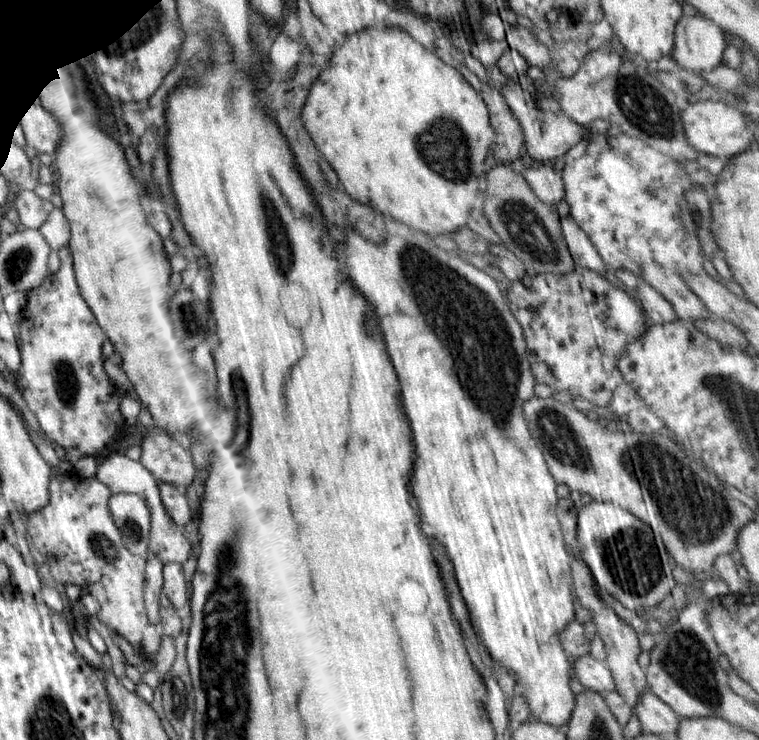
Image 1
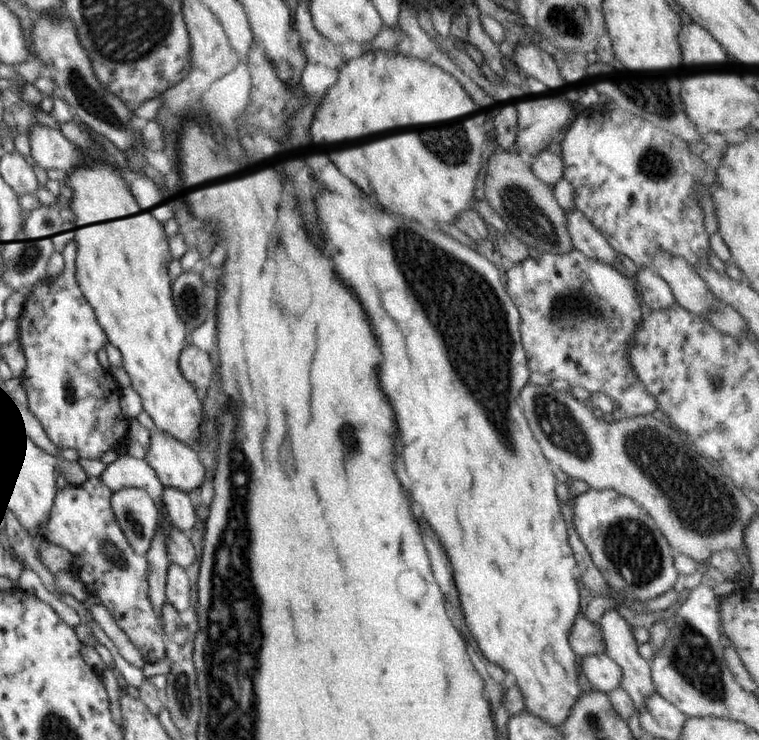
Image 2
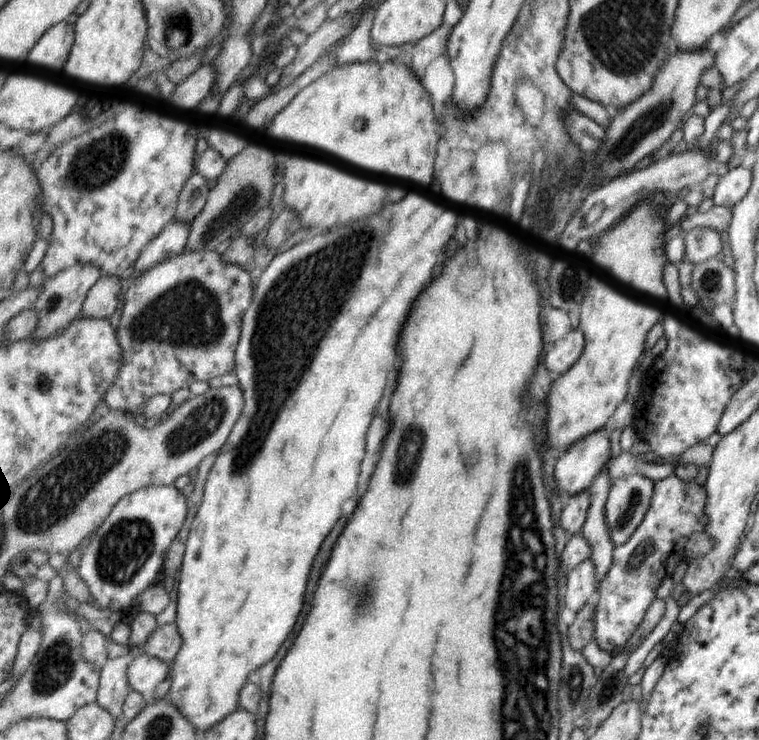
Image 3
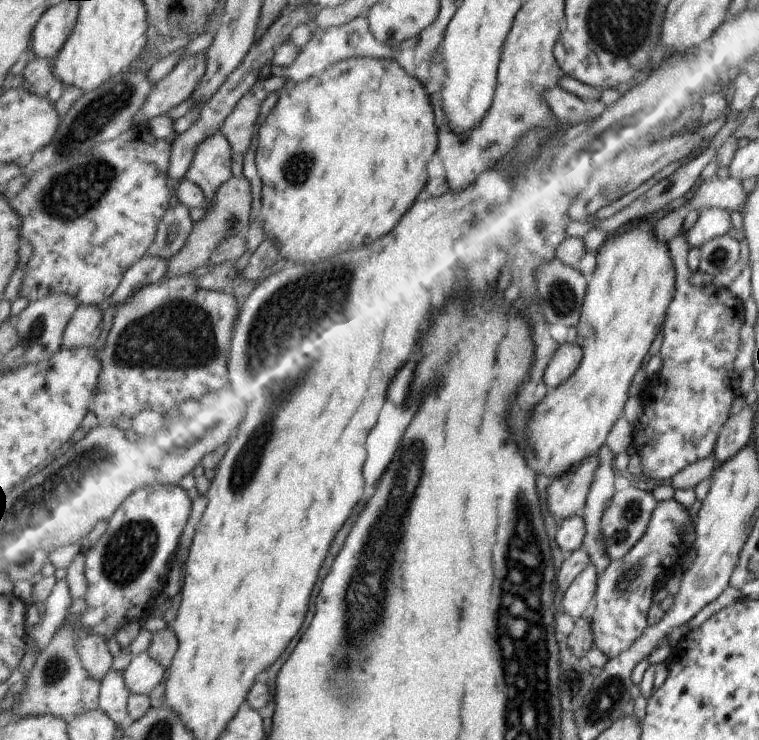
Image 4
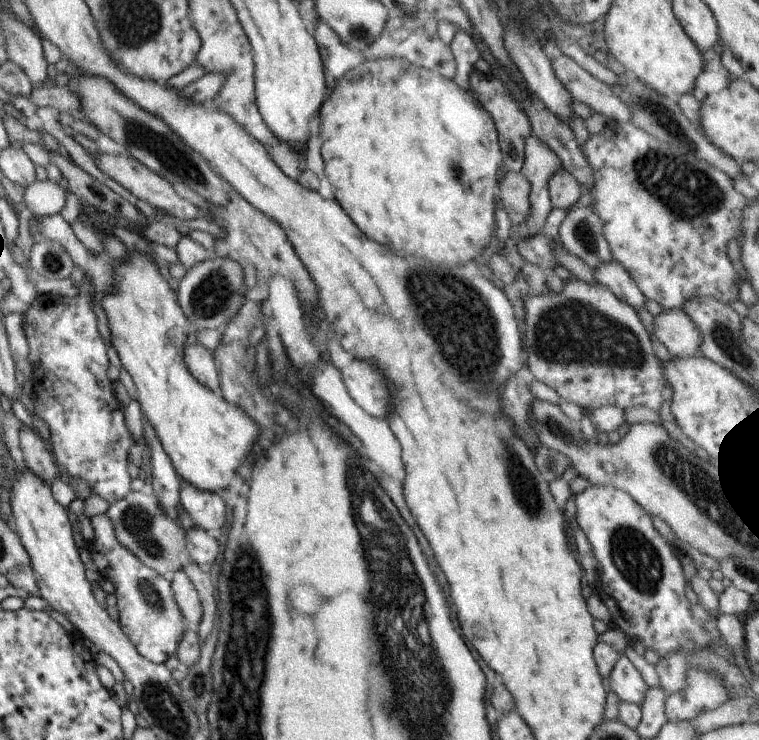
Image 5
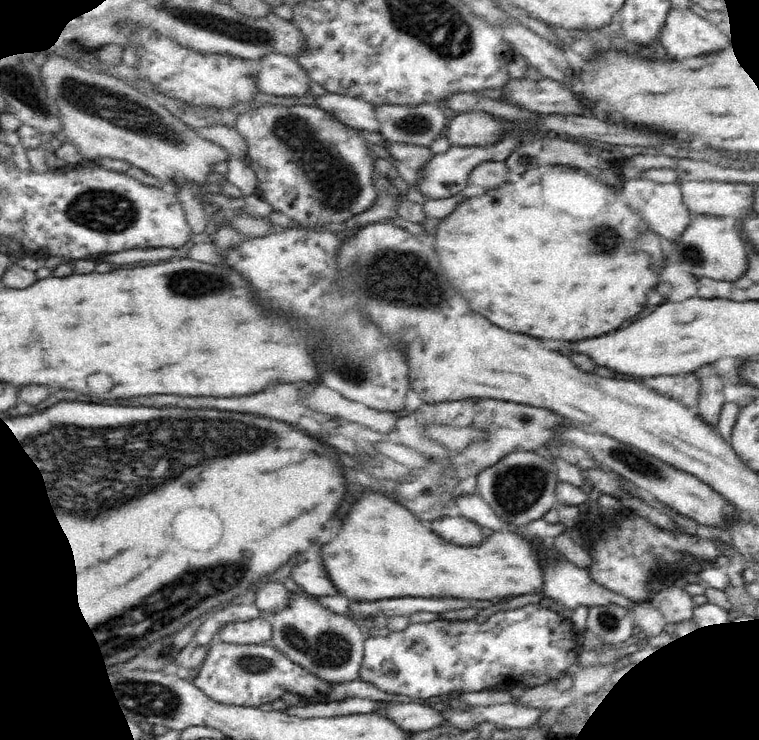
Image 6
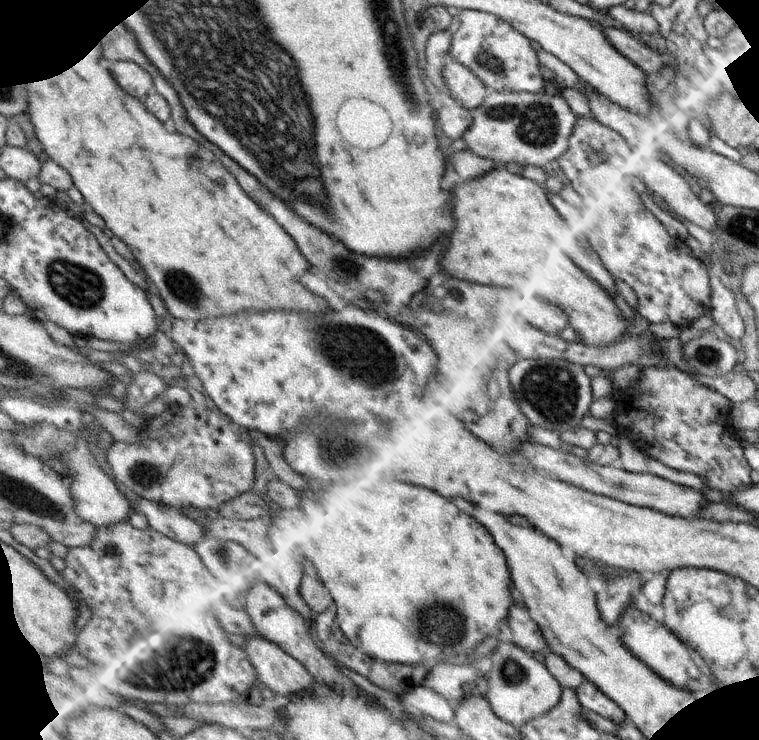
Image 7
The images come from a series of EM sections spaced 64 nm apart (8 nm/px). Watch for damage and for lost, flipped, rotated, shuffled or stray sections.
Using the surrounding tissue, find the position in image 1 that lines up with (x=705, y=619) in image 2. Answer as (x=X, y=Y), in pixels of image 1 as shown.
(x=707, y=626)

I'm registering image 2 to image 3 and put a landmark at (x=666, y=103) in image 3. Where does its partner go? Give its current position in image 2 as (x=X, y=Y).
(x=85, y=90)

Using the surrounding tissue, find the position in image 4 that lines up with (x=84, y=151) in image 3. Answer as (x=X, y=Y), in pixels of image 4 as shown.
(x=68, y=178)

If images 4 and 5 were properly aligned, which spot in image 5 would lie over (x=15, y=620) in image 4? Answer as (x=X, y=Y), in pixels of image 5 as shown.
(x=750, y=625)

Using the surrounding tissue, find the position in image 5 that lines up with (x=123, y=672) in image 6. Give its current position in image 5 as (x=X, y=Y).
(x=204, y=726)

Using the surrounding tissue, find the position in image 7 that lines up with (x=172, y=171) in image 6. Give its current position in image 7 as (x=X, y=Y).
(x=98, y=363)

